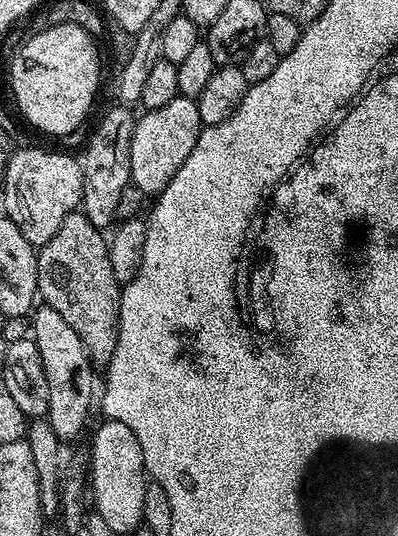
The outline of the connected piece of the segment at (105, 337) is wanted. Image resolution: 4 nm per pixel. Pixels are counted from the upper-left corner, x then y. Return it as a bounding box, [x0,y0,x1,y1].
[37,210,121,366]

